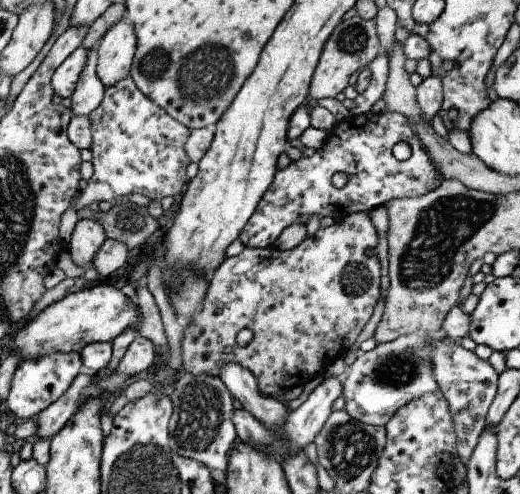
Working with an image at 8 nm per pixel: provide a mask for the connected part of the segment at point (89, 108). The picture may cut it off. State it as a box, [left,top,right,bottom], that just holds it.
[70,40,105,116]

